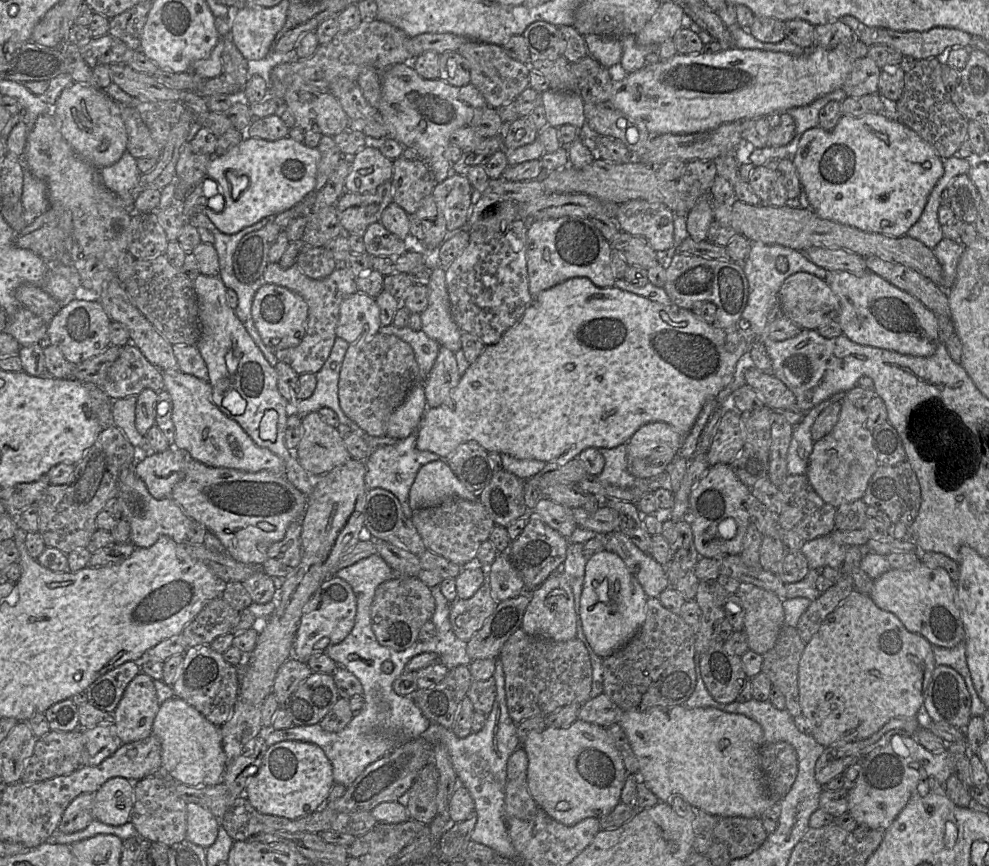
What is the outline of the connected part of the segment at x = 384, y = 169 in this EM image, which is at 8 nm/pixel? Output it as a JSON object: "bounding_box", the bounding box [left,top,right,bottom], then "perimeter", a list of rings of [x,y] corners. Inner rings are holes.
{"bounding_box":[344,147,393,194],"perimeter":[[[364,147],[350,159],[351,169],[345,180],[344,191],[364,194],[391,181],[393,160],[385,157],[379,149]]]}

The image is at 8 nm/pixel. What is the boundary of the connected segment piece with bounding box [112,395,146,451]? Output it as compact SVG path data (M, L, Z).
M131 395L125 398L113 400L112 415L113 422L134 447L140 447L146 451L146 440L135 426L135 409L137 396Z

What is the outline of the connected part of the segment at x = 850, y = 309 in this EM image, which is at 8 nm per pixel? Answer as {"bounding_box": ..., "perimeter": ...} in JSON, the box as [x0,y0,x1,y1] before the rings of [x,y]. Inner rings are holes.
{"bounding_box":[824,271,940,357],"perimeter":[[[828,271],[824,280],[839,299],[840,314],[837,321],[842,328],[843,335],[851,341],[910,356],[928,357],[936,351],[940,343],[937,315],[907,292],[871,271],[861,274],[852,274],[847,271]]]}

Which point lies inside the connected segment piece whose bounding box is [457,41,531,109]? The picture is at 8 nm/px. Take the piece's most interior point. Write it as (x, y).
(500, 79)

